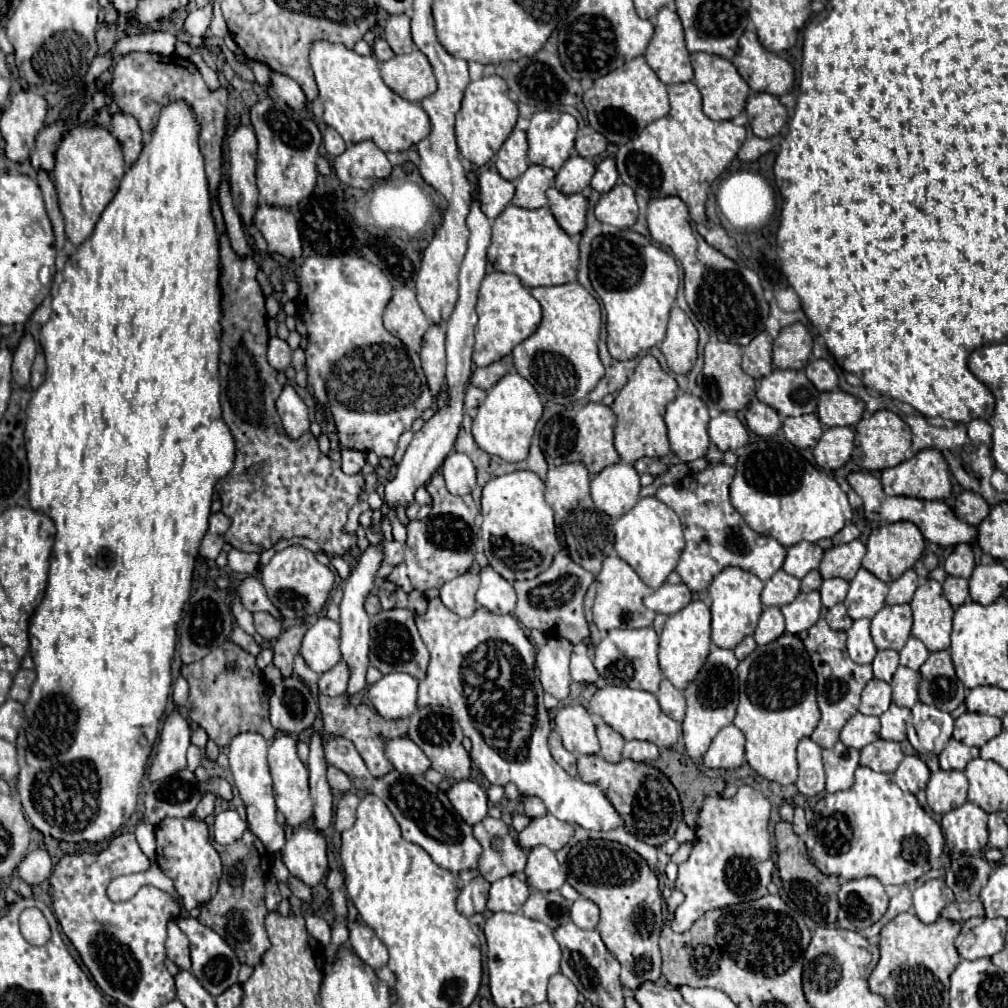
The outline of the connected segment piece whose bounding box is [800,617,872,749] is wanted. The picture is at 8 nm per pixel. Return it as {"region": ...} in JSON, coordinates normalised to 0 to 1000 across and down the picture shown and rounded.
{"region":[[[815,612],[808,622],[794,628],[794,634],[796,634],[796,638],[804,650],[806,662],[810,666],[810,674],[812,674],[810,676],[810,693],[812,693],[812,701],[815,707],[815,713],[804,731],[813,741],[823,743],[825,739],[829,739],[833,723],[837,721],[837,717],[847,707],[851,707],[853,688],[855,688],[857,680],[865,674],[865,662],[847,658],[839,646],[839,628],[837,626],[825,626]]]}

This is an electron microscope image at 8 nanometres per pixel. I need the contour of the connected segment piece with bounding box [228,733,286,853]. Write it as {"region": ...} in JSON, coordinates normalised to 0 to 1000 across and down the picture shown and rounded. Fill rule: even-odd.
{"region":[[[238,727],[228,737],[226,753],[228,753],[228,765],[232,771],[234,783],[238,785],[238,791],[244,799],[246,822],[262,836],[262,840],[268,846],[278,846],[284,832],[282,832],[282,820],[276,818],[274,814],[274,799],[272,799],[270,773],[268,773],[268,763],[264,755],[264,745],[266,745],[266,737],[258,727]]]}

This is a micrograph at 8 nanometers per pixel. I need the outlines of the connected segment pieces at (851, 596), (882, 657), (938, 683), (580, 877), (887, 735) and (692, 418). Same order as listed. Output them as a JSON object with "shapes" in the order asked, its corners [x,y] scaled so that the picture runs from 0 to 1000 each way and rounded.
{"shapes":[[[[853,564],[843,576],[843,584],[837,594],[841,610],[845,614],[865,614],[877,602],[879,588],[881,580],[877,576],[873,576],[863,566]]],[[[885,644],[871,646],[871,650],[865,656],[865,662],[867,662],[867,672],[869,674],[875,674],[875,676],[883,678],[885,670],[887,670],[887,666],[891,662],[891,648],[885,646]]],[[[923,648],[919,658],[913,662],[913,695],[944,707],[958,691],[956,680],[950,676],[942,648]]],[[[583,832],[567,838],[563,846],[563,876],[581,892],[595,900],[593,926],[599,938],[617,957],[615,973],[631,981],[639,973],[655,971],[653,930],[659,918],[657,888],[651,866],[627,842],[599,832]]],[[[883,699],[883,703],[873,711],[875,723],[873,731],[881,735],[897,735],[899,733],[899,719],[903,717],[905,707],[901,703],[895,703],[891,699]]],[[[685,390],[673,392],[661,404],[659,418],[663,424],[665,445],[675,453],[675,457],[685,459],[700,451],[704,441],[700,430],[702,416],[704,414],[698,398]]]]}

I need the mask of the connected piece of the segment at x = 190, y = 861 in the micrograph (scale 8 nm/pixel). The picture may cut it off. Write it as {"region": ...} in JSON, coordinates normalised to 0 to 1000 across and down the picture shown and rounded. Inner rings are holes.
{"region":[[[212,787],[202,789],[198,799],[192,805],[192,811],[187,813],[163,813],[155,818],[155,854],[157,860],[173,874],[177,890],[181,890],[181,898],[185,904],[198,900],[204,896],[216,882],[216,872],[220,866],[220,854],[216,844],[208,836],[204,811],[212,805]]]}

